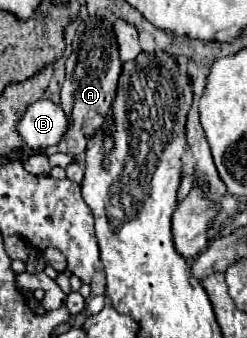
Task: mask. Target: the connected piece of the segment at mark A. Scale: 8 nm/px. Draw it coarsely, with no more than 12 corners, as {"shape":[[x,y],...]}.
{"shape":[[113,25],[77,27],[61,107],[69,129],[47,156],[81,157],[107,121],[121,59]]}

